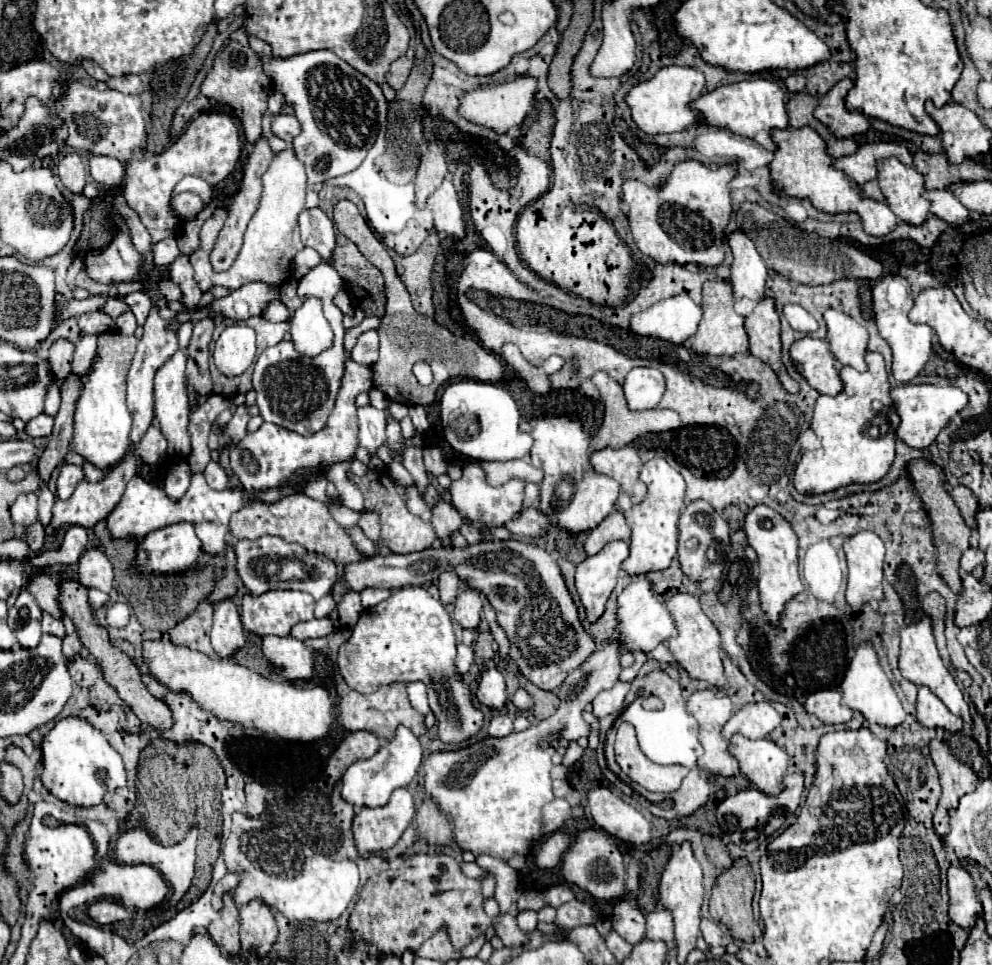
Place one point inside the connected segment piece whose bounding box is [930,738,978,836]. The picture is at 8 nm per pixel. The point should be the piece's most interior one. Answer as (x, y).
(956, 779)

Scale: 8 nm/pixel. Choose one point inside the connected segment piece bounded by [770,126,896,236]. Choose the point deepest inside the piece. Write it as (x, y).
(802, 167)

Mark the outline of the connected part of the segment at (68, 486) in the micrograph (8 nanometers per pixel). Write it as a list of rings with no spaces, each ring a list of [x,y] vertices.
[[[64,464],[58,478],[58,498],[66,500],[72,496],[74,488],[84,480],[84,468],[76,464]]]

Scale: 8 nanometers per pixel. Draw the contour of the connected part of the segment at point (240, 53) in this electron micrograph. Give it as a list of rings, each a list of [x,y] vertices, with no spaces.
[[[244,30],[234,32],[230,36],[230,40],[226,42],[226,46],[216,52],[214,68],[206,76],[206,80],[202,82],[202,94],[206,98],[216,98],[218,102],[226,102],[228,106],[232,106],[234,112],[236,112],[236,116],[242,122],[246,142],[254,144],[262,136],[260,120],[262,120],[262,114],[267,110],[267,101],[270,92],[272,92],[272,82],[270,82],[270,78],[262,70],[260,56],[250,50],[246,32]]]

